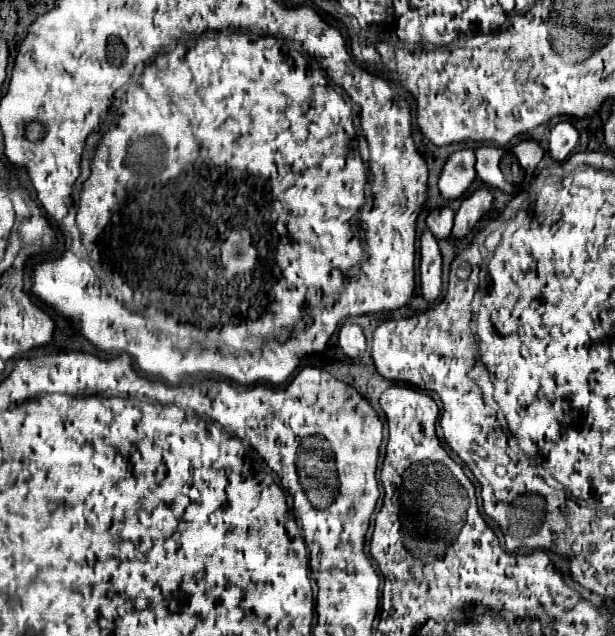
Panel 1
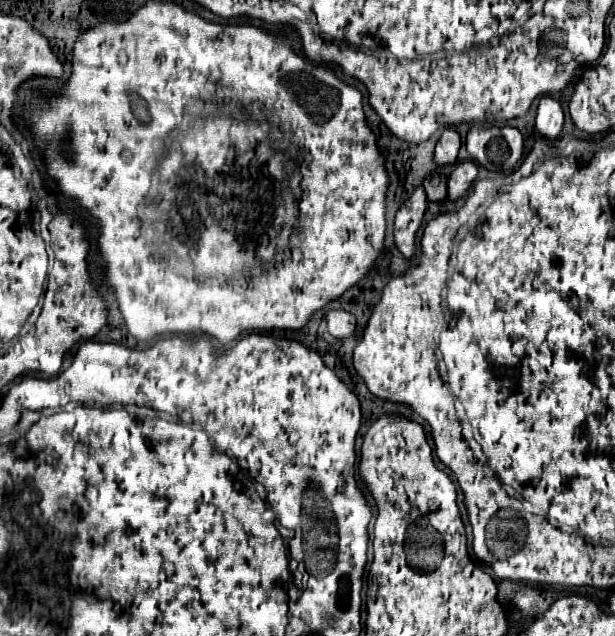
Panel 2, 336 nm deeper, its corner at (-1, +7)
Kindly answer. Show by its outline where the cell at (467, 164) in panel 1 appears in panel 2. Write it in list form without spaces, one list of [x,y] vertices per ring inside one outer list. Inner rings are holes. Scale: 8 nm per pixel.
[[[446,129],[440,137],[440,141],[436,143],[436,155],[434,161],[436,165],[452,165],[458,159],[458,151],[460,151],[460,135],[456,129]]]

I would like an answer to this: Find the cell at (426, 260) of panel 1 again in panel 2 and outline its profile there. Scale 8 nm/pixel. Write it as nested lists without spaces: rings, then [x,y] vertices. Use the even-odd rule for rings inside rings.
[[[418,187],[408,201],[398,209],[396,213],[396,225],[394,225],[394,241],[398,251],[406,257],[412,259],[416,255],[416,233],[422,225],[424,213],[426,213],[428,201],[426,193],[422,187]]]

